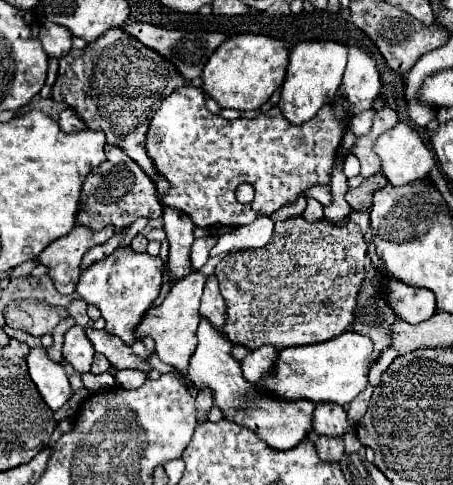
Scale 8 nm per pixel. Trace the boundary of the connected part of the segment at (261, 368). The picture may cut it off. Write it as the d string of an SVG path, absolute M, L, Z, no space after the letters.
M261 346L243 358L243 376L251 382L259 382L271 376L271 368L275 368L275 356L279 350L275 346Z

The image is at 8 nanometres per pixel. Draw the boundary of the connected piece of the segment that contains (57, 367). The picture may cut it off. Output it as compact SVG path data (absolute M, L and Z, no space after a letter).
M33 348L29 352L27 366L29 366L29 376L35 382L45 404L53 412L57 412L71 396L71 386L69 386L63 366L57 362L51 362L43 348L41 350Z

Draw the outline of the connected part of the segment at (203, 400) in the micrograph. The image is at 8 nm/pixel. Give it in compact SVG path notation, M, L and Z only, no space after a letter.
M199 390L199 396L195 398L195 402L197 402L197 422L201 424L201 422L207 422L207 414L209 414L209 410L211 410L211 406L213 406L213 398L211 398L211 392L209 390Z

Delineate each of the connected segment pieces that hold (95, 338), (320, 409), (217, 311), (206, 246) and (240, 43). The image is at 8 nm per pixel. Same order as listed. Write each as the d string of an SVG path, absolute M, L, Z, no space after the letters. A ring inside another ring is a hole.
M85 328L85 336L95 346L95 352L103 354L115 368L119 370L133 368L133 370L143 370L143 372L151 370L151 366L143 358L137 358L129 346L125 346L117 336L109 334L107 330Z
M315 404L313 412L313 430L325 436L343 436L351 430L347 414L339 404Z
M211 274L207 276L207 284L205 284L205 292L201 296L201 316L205 316L207 320L211 320L211 324L215 324L215 328L219 332L223 332L223 324L225 324L225 300L219 292L219 284L217 284L217 276Z
M205 236L205 238L199 238L193 242L193 246L191 246L191 268L193 270L199 270L207 262L209 250L215 246L215 242L217 242L215 236Z
M237 34L227 38L207 60L201 80L203 92L221 108L249 112L261 108L285 80L289 48L281 40L263 34Z

